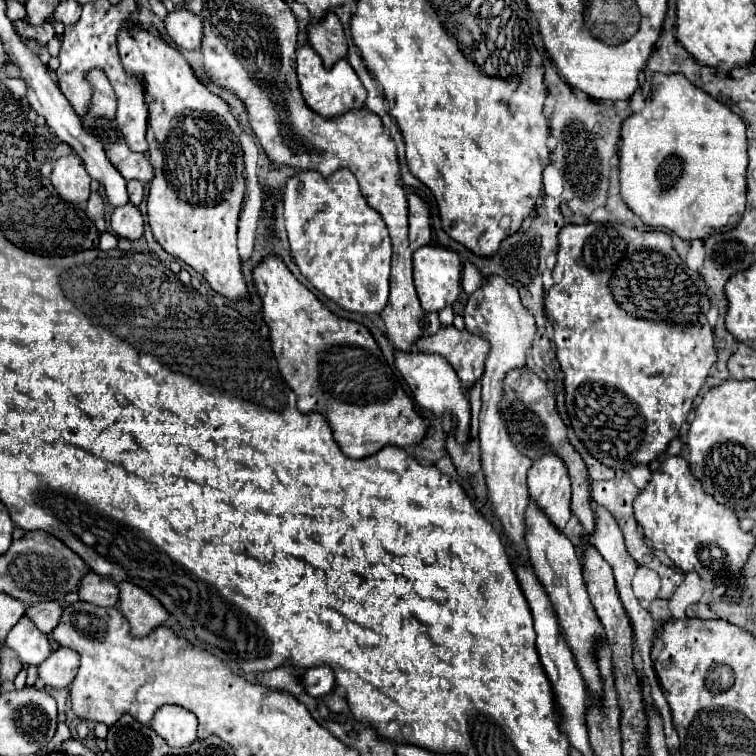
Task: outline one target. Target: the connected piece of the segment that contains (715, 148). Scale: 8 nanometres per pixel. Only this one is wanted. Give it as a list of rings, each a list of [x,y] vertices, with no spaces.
[[[656,74],[652,80],[652,92],[646,100],[646,106],[632,114],[622,124],[622,144],[620,144],[620,196],[628,204],[628,208],[646,224],[656,228],[668,228],[676,232],[682,240],[706,240],[710,232],[734,226],[740,216],[744,214],[746,206],[746,166],[748,166],[748,154],[746,154],[746,124],[738,114],[734,114],[726,104],[714,100],[710,94],[706,94],[702,88],[690,84],[682,74]]]

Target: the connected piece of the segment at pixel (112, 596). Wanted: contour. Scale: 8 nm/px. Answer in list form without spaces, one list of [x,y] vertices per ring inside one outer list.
[[[88,572],[80,584],[80,600],[96,604],[96,606],[116,606],[118,604],[118,586],[112,580],[104,580],[104,576],[96,572]]]

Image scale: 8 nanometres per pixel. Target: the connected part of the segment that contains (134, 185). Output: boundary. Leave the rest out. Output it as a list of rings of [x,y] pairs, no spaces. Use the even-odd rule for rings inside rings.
[[[130,180],[128,182],[128,196],[130,196],[130,202],[134,206],[138,206],[142,202],[142,198],[144,198],[144,184],[138,182],[138,180]]]

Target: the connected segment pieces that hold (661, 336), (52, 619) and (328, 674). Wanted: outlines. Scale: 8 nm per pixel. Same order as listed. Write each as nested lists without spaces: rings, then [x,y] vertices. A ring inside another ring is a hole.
[[[588,222],[564,226],[558,240],[558,262],[552,270],[554,286],[544,306],[554,328],[556,358],[564,372],[570,424],[586,450],[604,466],[622,472],[638,464],[648,466],[680,434],[692,400],[706,384],[710,368],[716,362],[714,334],[706,320],[710,310],[706,282],[680,260],[670,236],[664,232],[640,232],[624,224]],[[634,286],[652,286],[654,292],[652,296],[634,296]]]
[[[40,602],[40,604],[30,606],[26,610],[26,614],[28,614],[28,618],[32,618],[36,628],[50,634],[56,628],[56,624],[60,622],[62,610],[64,610],[64,602]]]
[[[326,666],[310,668],[304,676],[304,688],[310,696],[324,696],[334,688],[334,684],[336,684],[336,676]]]

